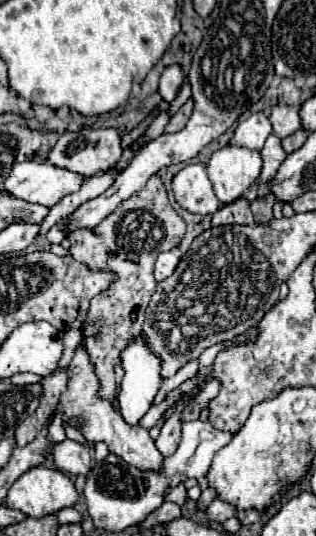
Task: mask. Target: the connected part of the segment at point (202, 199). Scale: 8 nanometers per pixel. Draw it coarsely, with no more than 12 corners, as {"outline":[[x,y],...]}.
{"outline":[[190,164],[172,180],[176,202],[192,214],[222,206],[206,164]]}

